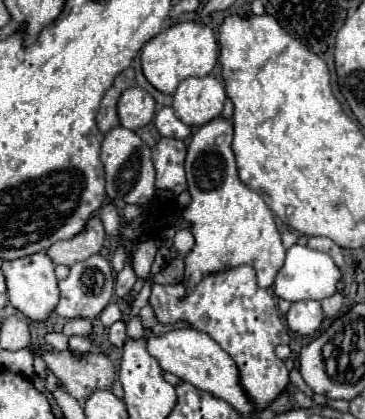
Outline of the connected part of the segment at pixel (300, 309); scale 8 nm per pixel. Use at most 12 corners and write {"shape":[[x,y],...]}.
{"shape":[[315,300],[293,302],[287,324],[293,332],[309,336],[323,322]]}

